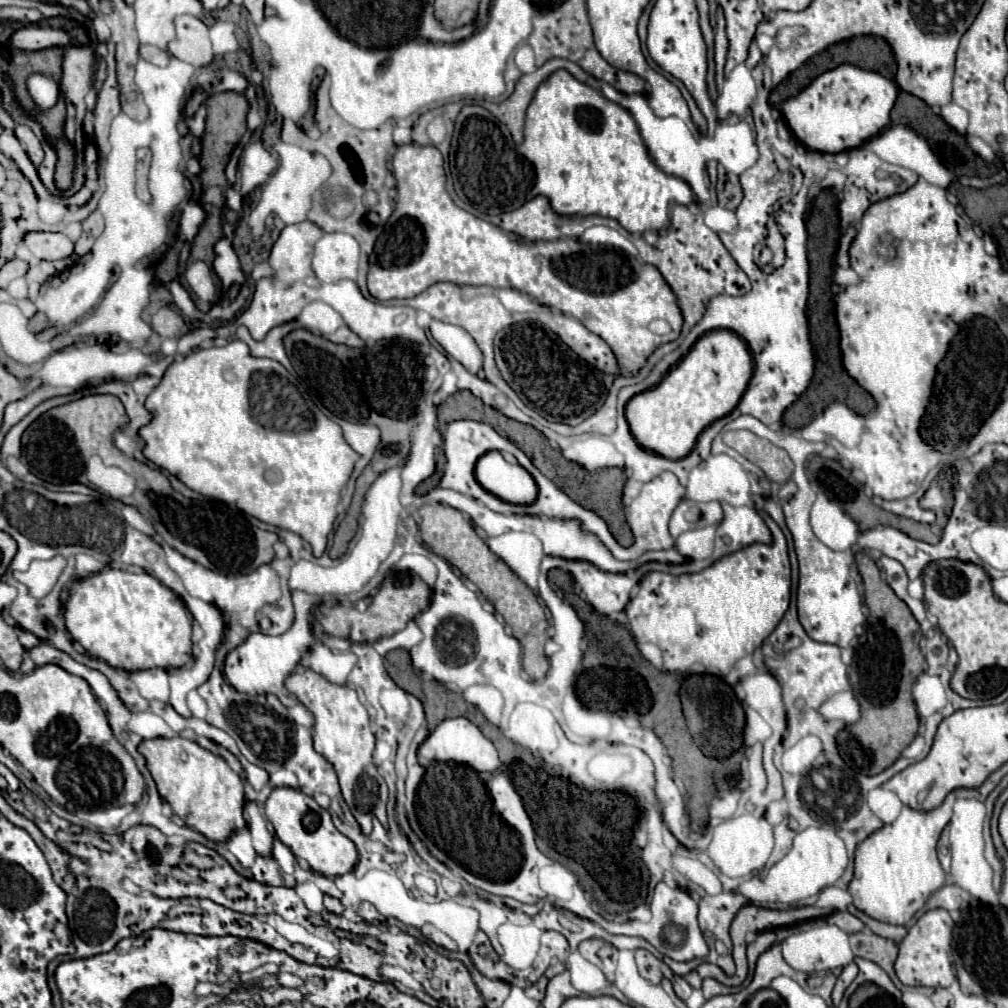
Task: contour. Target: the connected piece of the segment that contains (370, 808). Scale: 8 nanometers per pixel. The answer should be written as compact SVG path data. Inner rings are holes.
M309 668L301 672L293 672L285 680L285 688L313 712L315 716L313 746L335 766L343 798L349 804L357 822L361 824L361 830L369 834L373 828L371 818L379 802L379 788L381 788L381 802L387 802L387 784L377 772L375 764L371 762L371 754L375 750L375 736L369 726L367 708L361 704L357 692L351 686L333 684L325 676Z

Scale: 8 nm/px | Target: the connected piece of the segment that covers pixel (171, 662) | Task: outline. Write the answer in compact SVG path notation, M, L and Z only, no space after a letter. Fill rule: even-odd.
M107 568L107 570L99 570L99 572L93 572L89 574L87 578L77 578L69 592L67 592L67 600L65 600L65 622L67 622L67 630L69 634L91 654L91 656L97 656L101 660L105 660L109 666L113 668L123 668L123 670L137 670L137 668L177 668L177 666L183 666L187 664L189 656L191 656L191 620L189 620L189 614L187 610L183 608L183 604L179 602L179 598L175 596L175 592L171 588L167 588L165 584L161 584L155 576L143 572L143 574L133 574L133 572L127 572L127 570L117 570L117 568Z

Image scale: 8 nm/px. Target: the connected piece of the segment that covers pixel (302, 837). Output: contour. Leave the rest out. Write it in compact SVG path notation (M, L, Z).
M275 788L265 802L265 816L273 824L275 836L291 848L297 858L307 860L311 870L321 872L325 876L339 876L355 868L357 864L357 848L355 844L343 836L331 822L329 810L321 808L311 796L305 796L295 788Z

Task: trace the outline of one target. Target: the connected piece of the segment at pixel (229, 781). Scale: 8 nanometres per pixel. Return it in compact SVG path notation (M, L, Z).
M181 736L143 740L139 752L147 760L147 768L161 798L171 804L173 812L181 816L187 826L205 834L213 842L225 842L231 832L245 826L243 782L221 756Z

